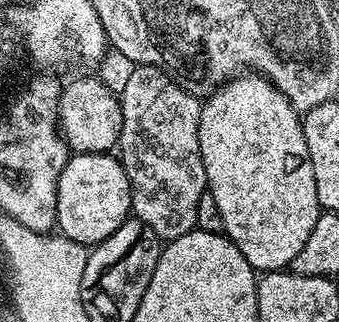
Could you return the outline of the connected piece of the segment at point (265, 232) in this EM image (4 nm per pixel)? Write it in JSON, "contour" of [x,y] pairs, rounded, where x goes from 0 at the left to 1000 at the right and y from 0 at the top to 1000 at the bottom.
{"contour":[[[711,230],[593,320],[584,453],[614,556],[611,593],[631,609],[655,665],[658,730],[714,776],[714,801],[726,801],[758,848],[847,835],[879,776],[903,764],[950,655],[938,590],[926,581],[914,466],[903,466],[888,351],[782,236]]]}

